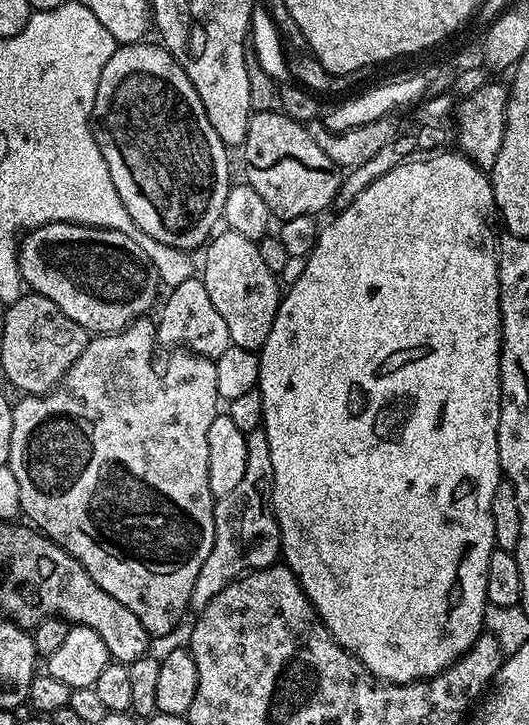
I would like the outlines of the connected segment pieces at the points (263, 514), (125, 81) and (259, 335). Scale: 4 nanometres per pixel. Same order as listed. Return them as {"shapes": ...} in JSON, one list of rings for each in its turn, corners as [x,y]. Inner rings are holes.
{"shapes":[[[[258,427],[246,435],[246,474],[242,474],[242,482],[238,482],[238,487],[230,490],[230,494],[219,497],[212,509],[216,541],[210,550],[210,558],[206,558],[206,562],[202,562],[202,570],[198,570],[190,601],[193,609],[206,607],[223,588],[241,576],[259,568],[269,568],[281,559],[280,527],[272,513],[273,482],[270,442],[263,427]]],[[[148,43],[119,45],[116,53],[110,58],[110,62],[106,62],[106,66],[102,66],[102,78],[98,78],[98,94],[94,98],[92,131],[95,132],[96,141],[102,150],[104,166],[110,170],[110,178],[114,178],[114,190],[118,190],[118,198],[122,198],[130,218],[134,218],[136,225],[150,238],[158,238],[158,242],[166,242],[166,246],[196,250],[213,235],[214,229],[217,227],[215,224],[221,223],[224,214],[224,203],[230,187],[230,179],[228,180],[229,149],[222,142],[222,138],[218,138],[218,134],[214,134],[214,126],[210,126],[210,118],[206,118],[202,98],[198,98],[198,90],[194,90],[190,78],[182,70],[180,63],[168,53],[167,48],[159,43],[156,43],[157,45]]],[[[231,230],[223,231],[217,231],[203,245],[202,279],[210,293],[210,302],[214,302],[218,314],[222,314],[226,322],[226,330],[230,330],[233,345],[258,350],[264,345],[274,326],[274,318],[282,299],[282,285],[277,273],[266,266],[257,241],[242,238],[242,234]]]]}

